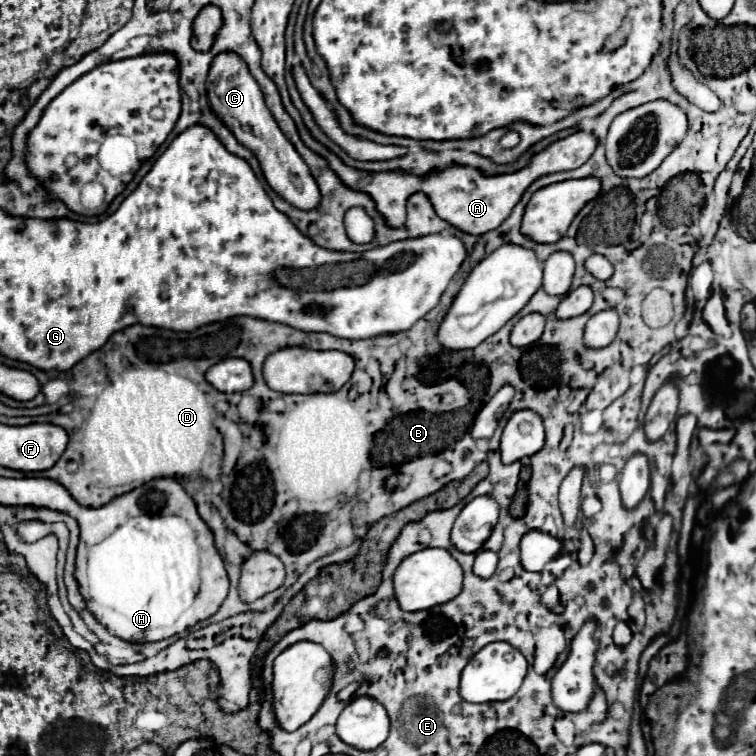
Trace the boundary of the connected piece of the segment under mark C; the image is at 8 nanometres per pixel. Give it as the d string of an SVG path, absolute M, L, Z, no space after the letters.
M218 54L212 62L212 70L206 82L208 104L222 118L222 122L232 130L236 140L250 148L264 172L266 182L272 186L276 194L280 194L288 204L298 210L316 210L320 206L320 188L310 174L310 168L300 158L292 142L282 134L270 110L264 104L264 96L242 58L236 54Z

